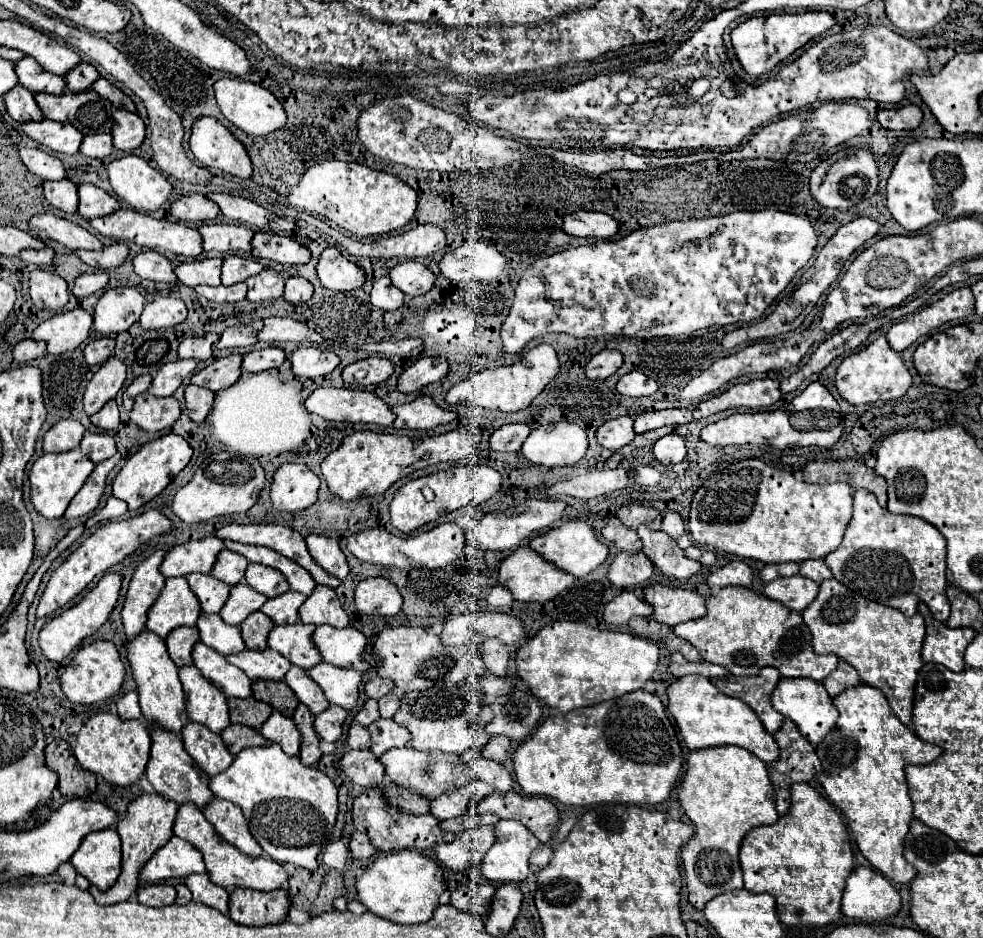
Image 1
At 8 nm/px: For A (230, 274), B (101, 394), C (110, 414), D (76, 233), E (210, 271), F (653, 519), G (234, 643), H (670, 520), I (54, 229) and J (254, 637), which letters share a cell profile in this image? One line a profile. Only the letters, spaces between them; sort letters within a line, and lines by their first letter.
A
B
C
D I
E
F
G
H
J

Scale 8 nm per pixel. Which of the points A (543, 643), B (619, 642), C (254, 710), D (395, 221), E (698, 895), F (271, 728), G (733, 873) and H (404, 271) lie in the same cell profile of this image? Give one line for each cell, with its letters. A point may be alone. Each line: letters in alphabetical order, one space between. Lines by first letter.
A B
C
D
E G
F
H

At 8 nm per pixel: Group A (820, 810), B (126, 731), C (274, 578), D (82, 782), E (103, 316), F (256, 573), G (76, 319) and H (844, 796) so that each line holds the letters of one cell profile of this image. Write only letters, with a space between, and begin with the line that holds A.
A
B
C F
D
E
G
H

